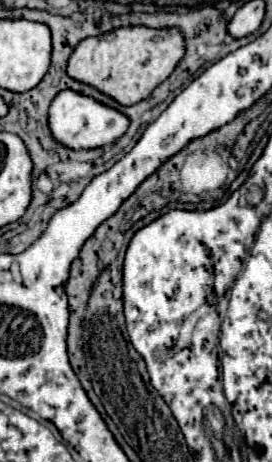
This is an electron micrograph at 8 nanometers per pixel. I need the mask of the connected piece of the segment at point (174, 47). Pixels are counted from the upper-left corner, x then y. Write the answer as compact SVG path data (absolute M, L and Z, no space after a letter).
M127 26L127 28L117 28L113 32L105 32L105 34L81 40L67 60L67 74L69 78L77 82L97 88L101 94L113 98L121 106L133 106L145 100L163 80L167 80L181 58L183 58L183 36L179 34L179 30L171 30L171 28L155 30L147 26Z

